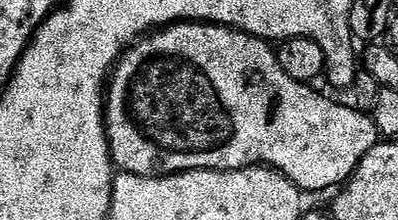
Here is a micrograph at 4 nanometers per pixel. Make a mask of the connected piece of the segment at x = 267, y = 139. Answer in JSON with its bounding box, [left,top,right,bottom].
[105,22,381,192]

